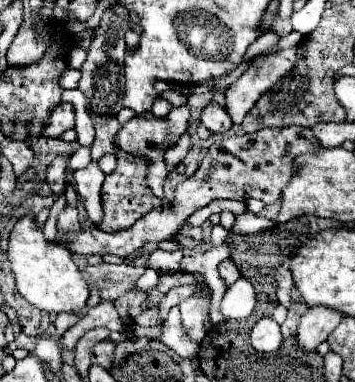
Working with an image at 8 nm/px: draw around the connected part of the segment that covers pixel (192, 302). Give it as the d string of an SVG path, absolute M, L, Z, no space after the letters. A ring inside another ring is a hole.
M188 297L178 307L182 313L182 327L184 327L186 335L200 344L207 335L205 329L202 329L202 323L206 317L206 303L202 299Z

